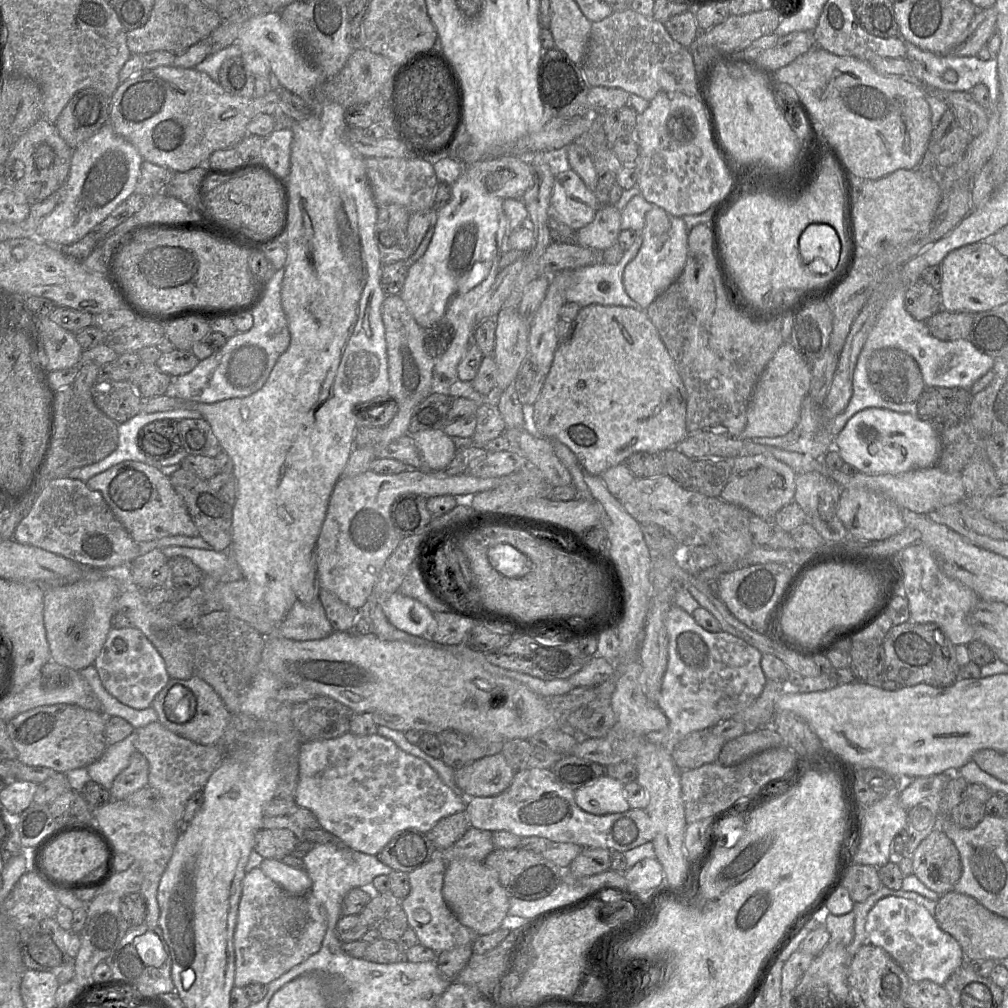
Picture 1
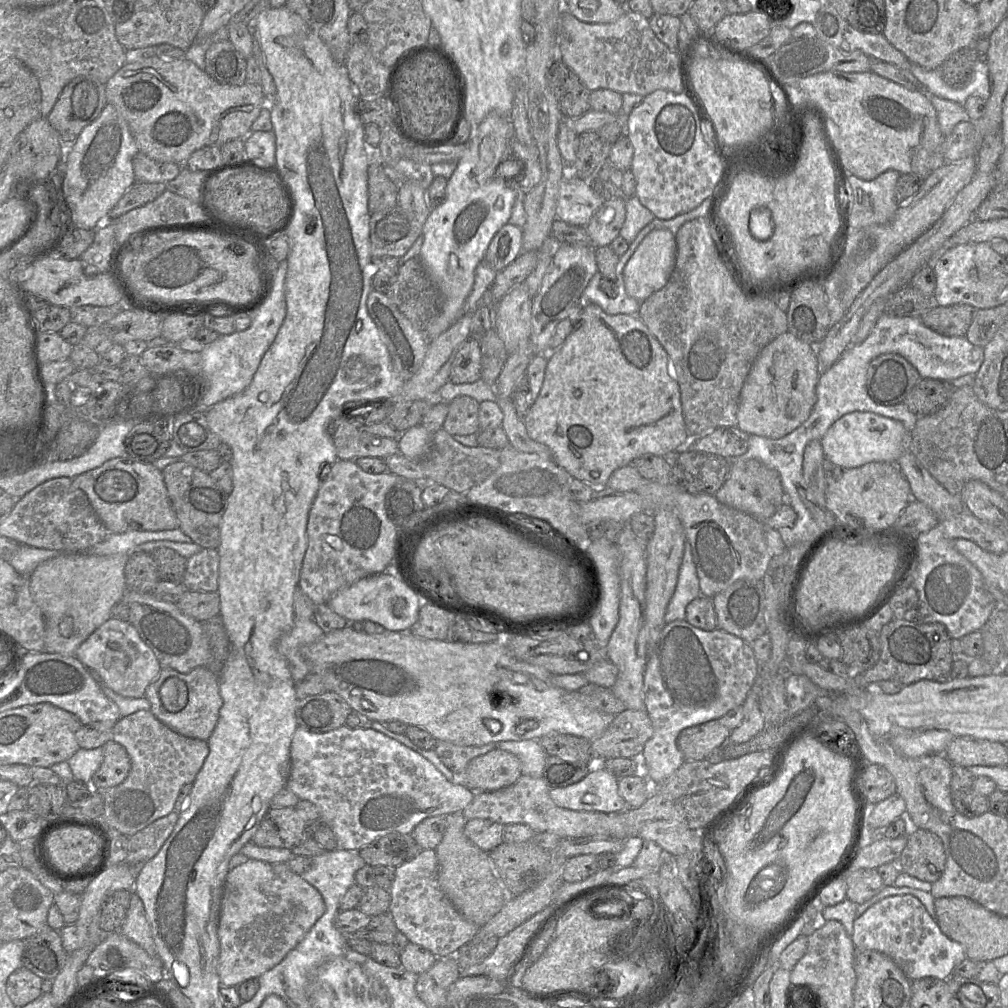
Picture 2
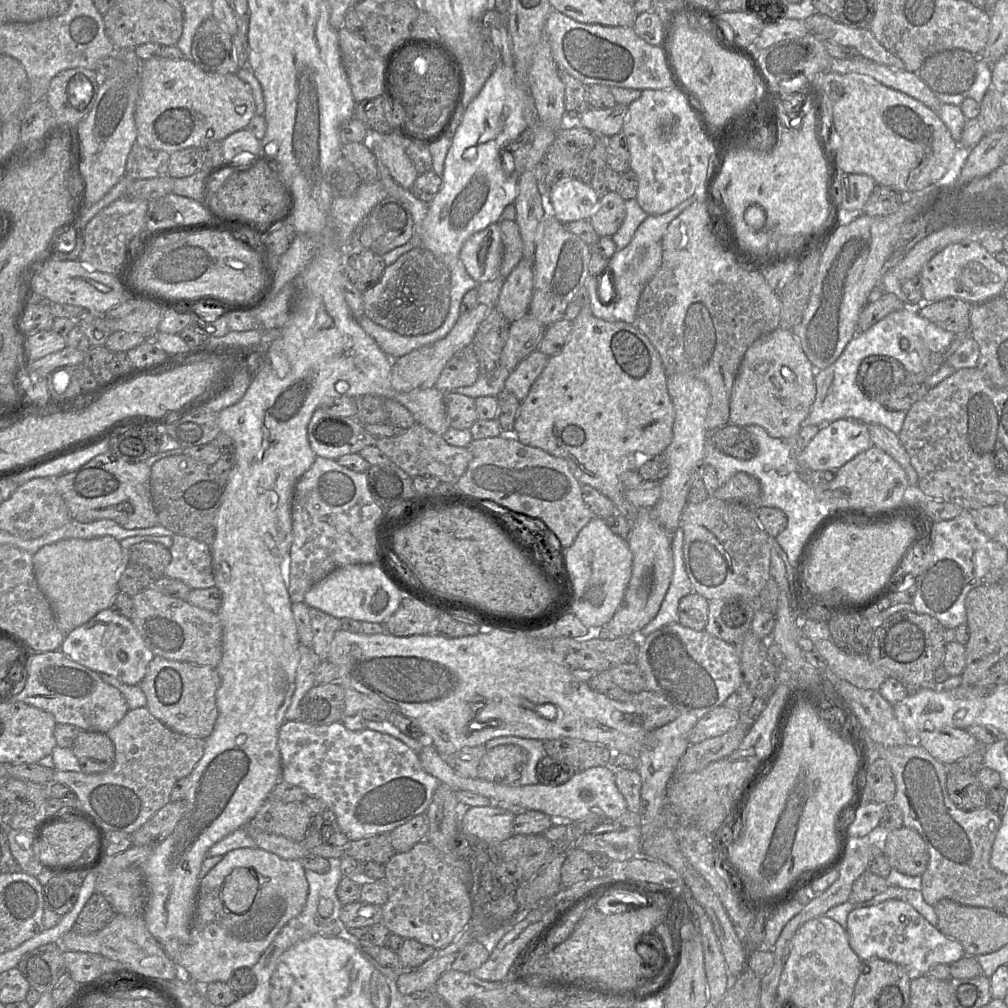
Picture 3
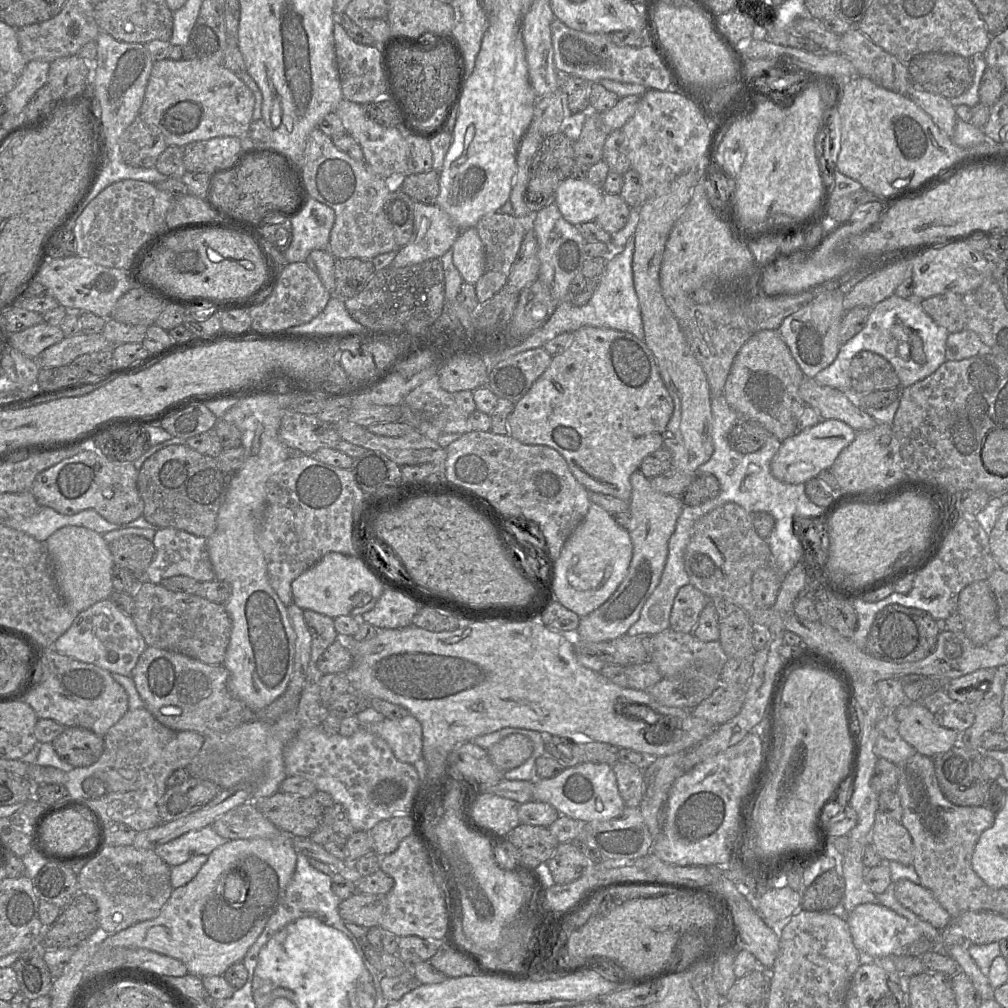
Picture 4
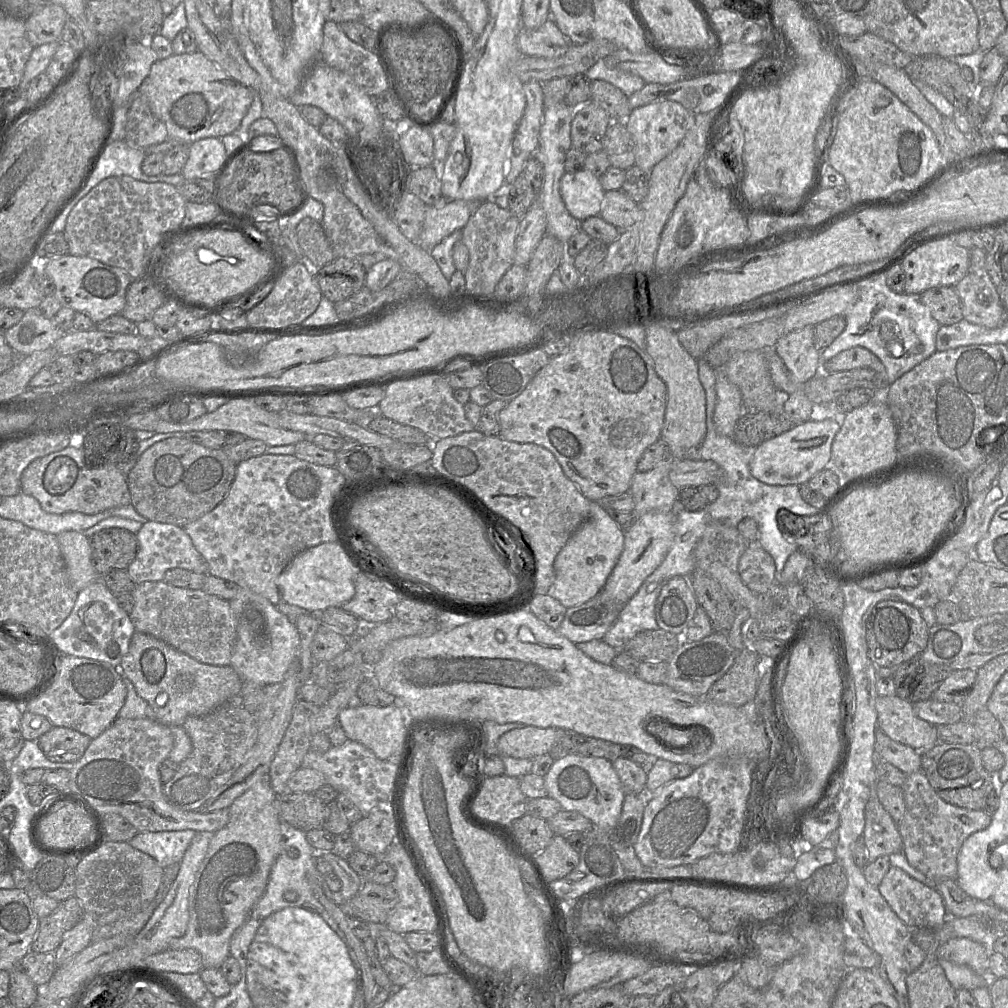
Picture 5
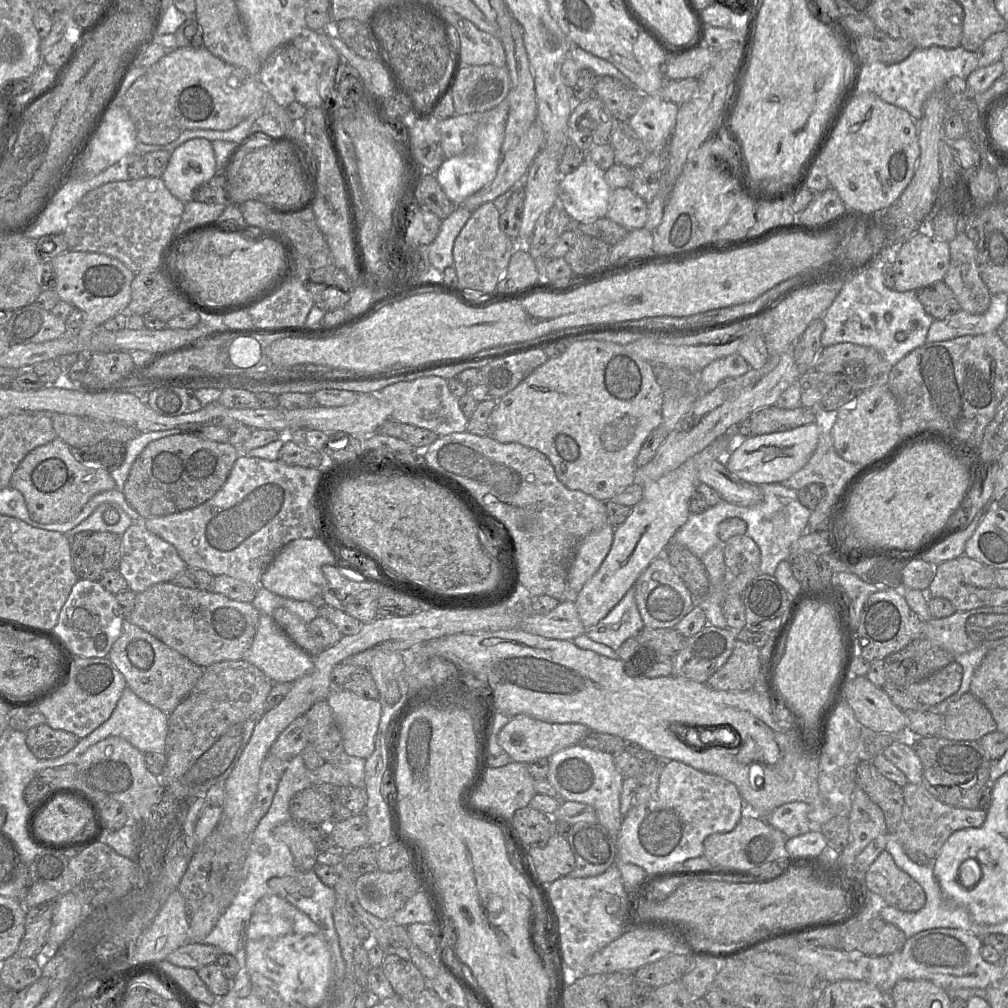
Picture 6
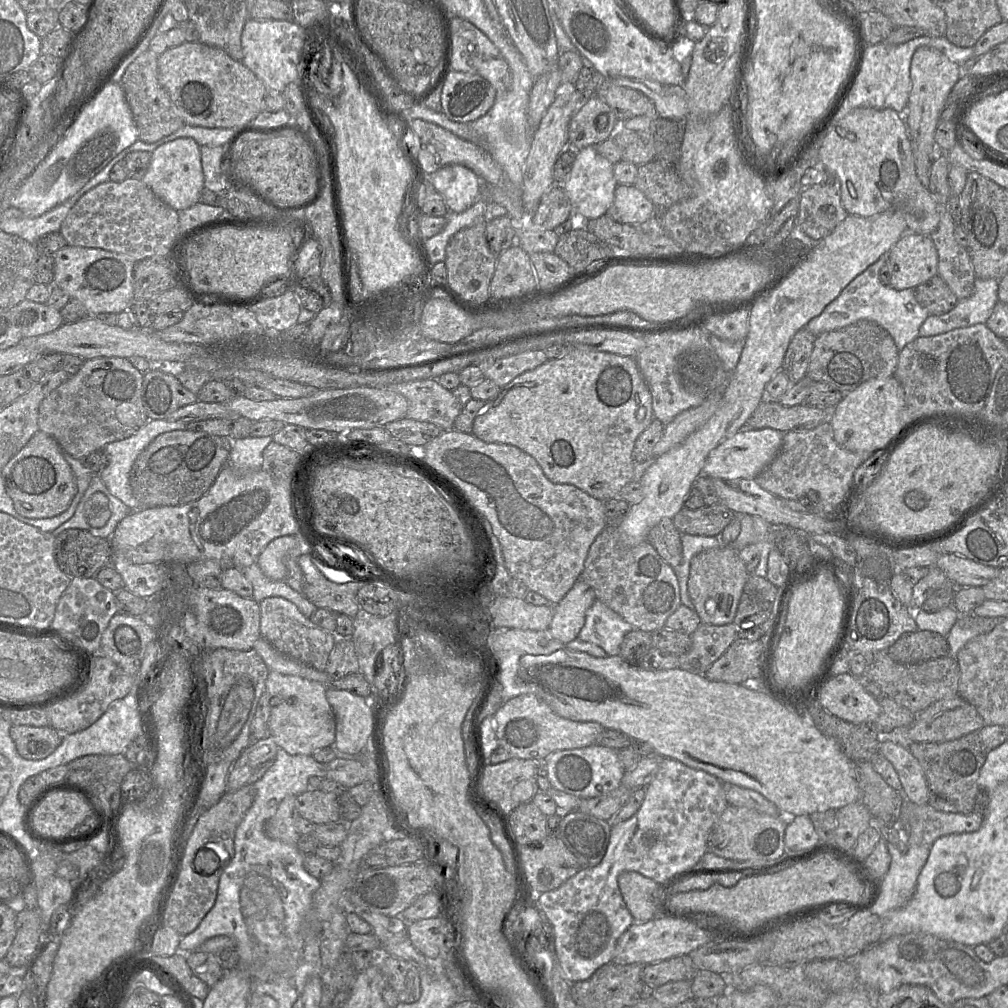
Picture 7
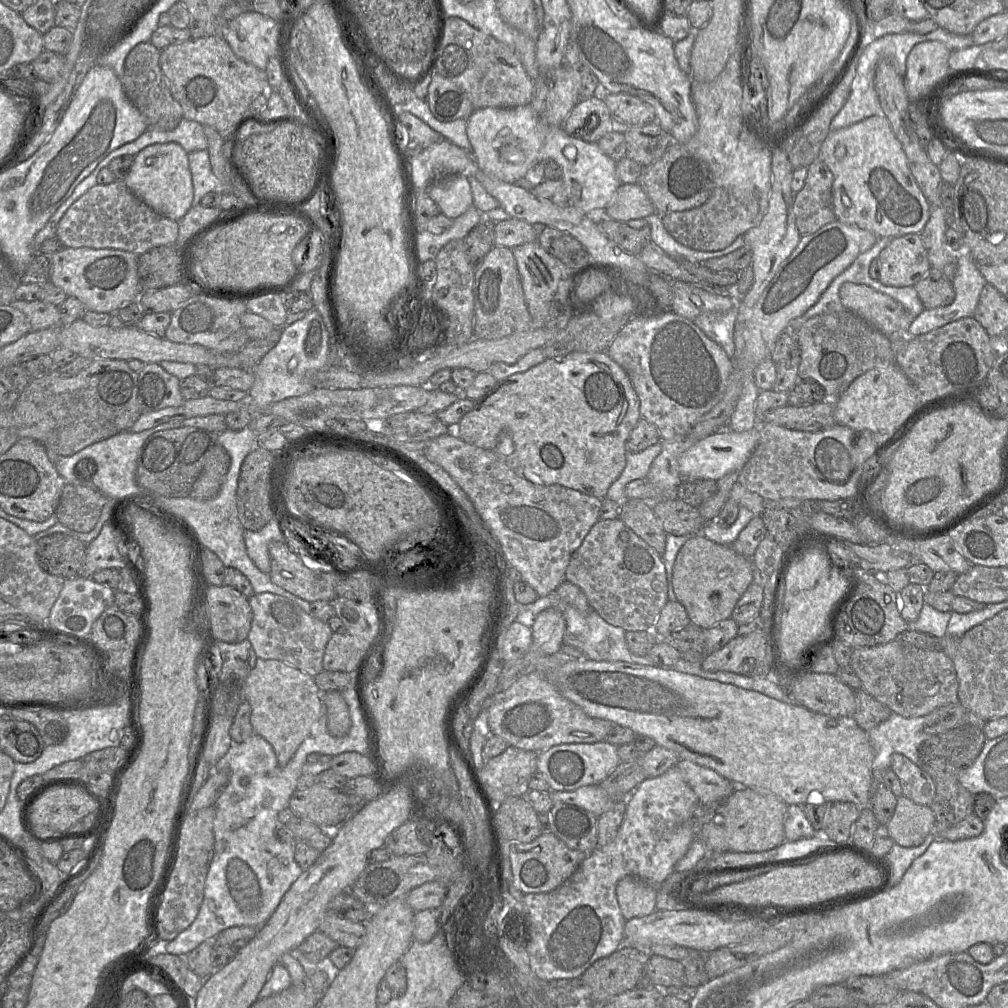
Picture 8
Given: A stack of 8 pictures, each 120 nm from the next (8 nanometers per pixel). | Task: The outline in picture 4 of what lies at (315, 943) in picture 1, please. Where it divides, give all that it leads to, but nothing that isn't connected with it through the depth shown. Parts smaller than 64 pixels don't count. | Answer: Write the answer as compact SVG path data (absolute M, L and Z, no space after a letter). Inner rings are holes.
M287 837L227 840L208 855L208 860L190 882L173 888L170 898L155 918L108 934L101 940L100 946L148 949L180 960L189 974L201 978L223 975L229 966L242 962L283 901L296 862L297 852Z

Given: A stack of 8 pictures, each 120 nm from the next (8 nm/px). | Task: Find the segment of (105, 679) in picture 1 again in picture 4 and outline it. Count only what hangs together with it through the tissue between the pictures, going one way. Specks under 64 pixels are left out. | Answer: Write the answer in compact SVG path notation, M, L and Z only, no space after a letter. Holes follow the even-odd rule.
M111 599L101 600L79 612L73 620L70 628L61 635L53 645L53 649L63 655L72 657L81 662L94 664L110 673L118 673L130 677L140 655L146 647L147 644L137 630L132 616L126 615L119 610Z

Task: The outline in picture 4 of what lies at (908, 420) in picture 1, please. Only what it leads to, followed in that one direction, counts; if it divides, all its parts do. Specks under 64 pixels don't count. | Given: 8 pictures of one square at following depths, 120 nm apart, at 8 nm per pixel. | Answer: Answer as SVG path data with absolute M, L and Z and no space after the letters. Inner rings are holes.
M837 419L821 421L781 442L780 448L773 457L770 469L772 475L788 484L804 484L827 468L832 467L840 452L855 439L857 432L846 423Z

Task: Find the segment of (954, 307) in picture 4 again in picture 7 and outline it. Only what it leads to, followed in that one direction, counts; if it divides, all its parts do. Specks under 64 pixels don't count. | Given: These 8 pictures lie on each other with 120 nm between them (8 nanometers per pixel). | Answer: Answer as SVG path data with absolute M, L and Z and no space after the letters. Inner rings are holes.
M937 274L914 288L919 304L929 315L942 315L952 310L958 299L947 283Z

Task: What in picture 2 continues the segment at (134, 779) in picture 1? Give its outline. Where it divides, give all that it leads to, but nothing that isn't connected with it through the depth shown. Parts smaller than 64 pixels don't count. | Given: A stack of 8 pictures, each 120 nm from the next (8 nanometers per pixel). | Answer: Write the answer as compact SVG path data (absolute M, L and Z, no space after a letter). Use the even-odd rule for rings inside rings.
M112 740L102 748L103 761L91 780L94 790L105 790L121 784L131 770L130 757L122 745Z

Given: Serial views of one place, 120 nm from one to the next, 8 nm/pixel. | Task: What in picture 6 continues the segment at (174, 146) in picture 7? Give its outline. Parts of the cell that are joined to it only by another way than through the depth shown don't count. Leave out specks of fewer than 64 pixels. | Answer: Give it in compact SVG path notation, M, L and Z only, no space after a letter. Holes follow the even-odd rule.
M205 138L190 139L171 152L161 179L173 196L187 203L201 185L217 175L212 142Z

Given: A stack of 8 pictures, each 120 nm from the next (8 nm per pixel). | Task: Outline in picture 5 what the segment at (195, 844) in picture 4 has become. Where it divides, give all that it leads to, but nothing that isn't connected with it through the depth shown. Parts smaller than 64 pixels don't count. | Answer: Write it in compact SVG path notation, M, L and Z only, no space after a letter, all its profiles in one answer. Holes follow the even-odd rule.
M194 830L138 832L128 843L153 857L163 868L180 863L198 832Z

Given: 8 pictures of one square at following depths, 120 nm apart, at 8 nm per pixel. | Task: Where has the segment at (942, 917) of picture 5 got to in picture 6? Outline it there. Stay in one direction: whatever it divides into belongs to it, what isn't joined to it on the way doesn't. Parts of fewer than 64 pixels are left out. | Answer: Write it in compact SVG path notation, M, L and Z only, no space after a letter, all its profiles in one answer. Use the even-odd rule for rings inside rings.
M886 850L871 864L863 880L868 892L877 894L883 905L903 912L916 912L925 905L926 895L921 885L899 869Z

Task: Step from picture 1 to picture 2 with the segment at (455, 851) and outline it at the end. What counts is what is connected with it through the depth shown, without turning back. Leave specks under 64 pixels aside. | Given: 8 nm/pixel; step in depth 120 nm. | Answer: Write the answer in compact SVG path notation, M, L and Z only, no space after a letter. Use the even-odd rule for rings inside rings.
M473 818L466 820L464 832L476 846L489 853L503 843L504 826L489 819Z

